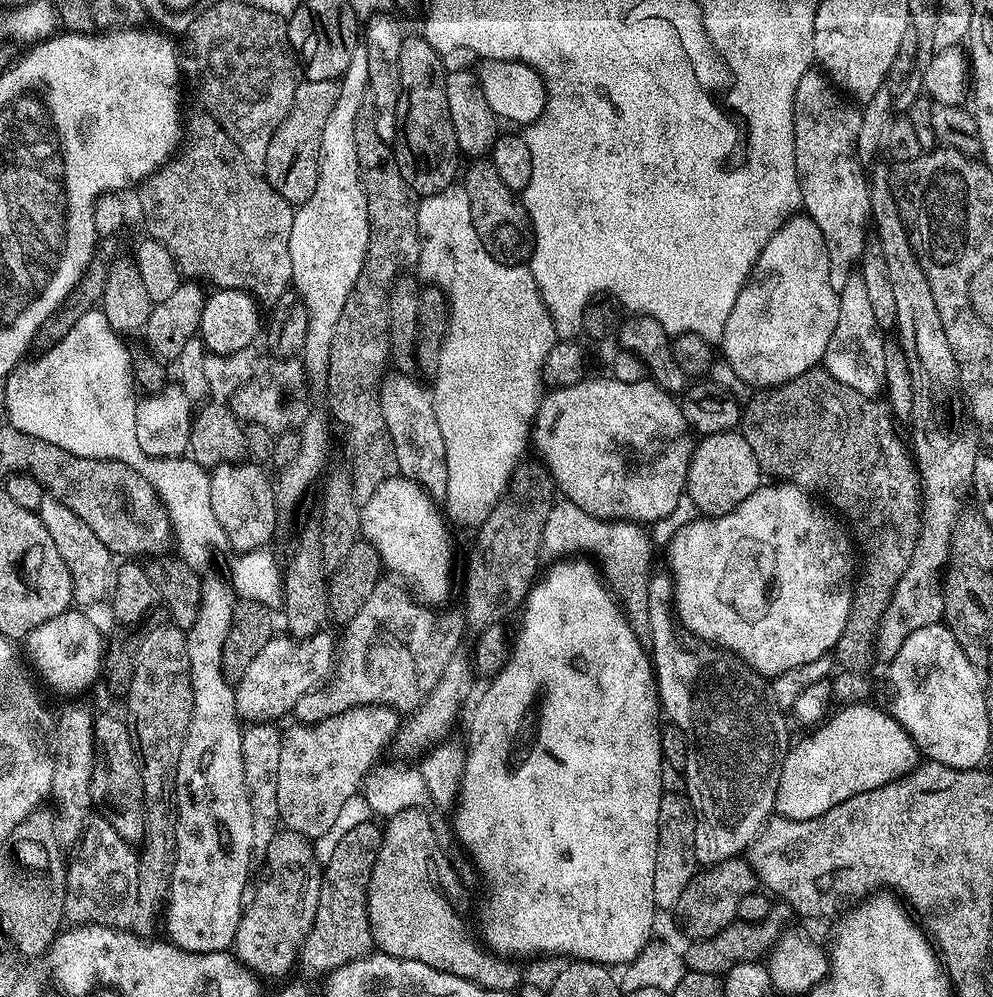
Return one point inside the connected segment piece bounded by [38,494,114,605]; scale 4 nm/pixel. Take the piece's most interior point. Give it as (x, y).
(91, 570)

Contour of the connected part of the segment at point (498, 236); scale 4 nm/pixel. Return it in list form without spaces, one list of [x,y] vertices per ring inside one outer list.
[[[476,158],[469,164],[472,165],[468,169],[465,167],[462,172],[462,187],[466,190],[466,198],[470,198],[470,218],[474,222],[474,230],[478,230],[478,238],[482,238],[488,253],[497,260],[510,264],[527,261],[533,246],[532,223],[528,221],[528,211],[524,209],[521,197],[512,192],[502,178],[498,178],[498,170],[494,170],[491,159]]]

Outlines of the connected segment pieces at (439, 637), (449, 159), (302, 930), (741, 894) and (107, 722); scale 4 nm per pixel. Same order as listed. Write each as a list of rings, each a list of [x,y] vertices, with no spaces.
[[[382,578],[378,584],[376,584],[372,593],[370,593],[368,599],[364,601],[364,604],[350,621],[347,621],[345,625],[346,634],[344,636],[344,646],[342,648],[341,660],[337,663],[335,672],[329,682],[329,684],[323,686],[319,690],[308,692],[297,702],[294,709],[294,716],[297,716],[299,723],[304,726],[311,724],[317,724],[320,721],[324,721],[330,717],[336,717],[344,712],[348,712],[352,708],[363,707],[387,707],[391,711],[398,714],[411,714],[421,707],[428,700],[429,694],[434,690],[434,686],[441,680],[442,672],[446,670],[446,666],[449,665],[453,657],[457,655],[459,651],[459,644],[462,640],[464,632],[467,629],[467,619],[463,611],[460,612],[436,612],[414,600],[409,592],[400,584],[388,580],[390,578]]]
[[[405,35],[402,42],[402,51],[398,53],[398,66],[402,74],[402,90],[398,102],[398,114],[396,122],[398,135],[394,145],[396,161],[400,163],[402,178],[411,186],[417,197],[433,196],[444,188],[453,187],[458,169],[461,167],[462,153],[458,146],[458,138],[454,138],[454,122],[450,122],[450,106],[446,106],[446,67],[445,57],[436,51],[430,42],[426,42],[423,35]]]
[[[280,830],[267,841],[266,847],[260,885],[256,893],[255,888],[251,893],[238,922],[234,955],[248,972],[272,980],[275,976],[287,977],[292,964],[294,968],[298,949],[312,929],[314,914],[318,914],[322,872],[307,836]]]
[[[747,859],[724,860],[693,876],[686,890],[682,890],[682,898],[678,898],[674,915],[680,919],[680,928],[688,935],[689,941],[705,940],[736,920],[738,910],[745,903],[744,899],[755,888],[758,888],[758,881]]]
[[[102,718],[100,722],[94,722],[94,762],[91,772],[89,794],[91,801],[95,805],[102,804],[110,807],[107,811],[105,810],[104,817],[114,826],[114,830],[117,830],[123,840],[131,844],[136,844],[143,840],[145,816],[144,807],[138,804],[138,800],[140,800],[140,784],[138,784],[136,770],[134,770],[134,764],[132,764],[132,758],[130,758],[130,748],[128,748],[126,734],[124,734],[122,726],[116,724],[116,722],[110,720],[110,718]]]

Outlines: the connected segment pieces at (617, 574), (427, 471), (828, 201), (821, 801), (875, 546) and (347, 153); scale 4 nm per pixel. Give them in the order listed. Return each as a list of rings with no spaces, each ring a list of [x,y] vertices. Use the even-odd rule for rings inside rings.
[[[567,498],[561,499],[559,502],[553,503],[552,509],[550,510],[550,518],[546,518],[546,530],[542,530],[542,542],[544,543],[543,551],[545,553],[548,552],[552,555],[552,558],[564,558],[569,554],[580,554],[584,548],[586,548],[590,552],[598,552],[602,559],[604,559],[604,564],[602,563],[602,574],[606,579],[608,586],[612,589],[613,593],[622,601],[622,607],[628,617],[628,620],[631,621],[632,627],[637,630],[647,629],[648,626],[648,578],[650,575],[651,569],[650,566],[652,564],[652,550],[648,546],[648,542],[646,540],[645,534],[640,530],[641,525],[636,522],[629,522],[627,520],[603,520],[602,518],[598,518],[597,516],[592,516],[586,510],[582,508],[582,506],[576,506],[574,502],[568,500]]]
[[[389,375],[380,385],[380,405],[382,416],[386,422],[386,428],[392,439],[394,454],[396,455],[396,467],[399,475],[405,476],[419,486],[424,493],[436,502],[447,501],[446,486],[446,442],[442,442],[442,429],[438,427],[438,414],[436,413],[436,401],[433,393],[428,392],[416,380],[411,380],[411,375]]]
[[[809,70],[802,74],[798,90],[794,90],[792,107],[800,203],[822,232],[830,262],[830,286],[834,286],[838,293],[853,279],[855,272],[852,271],[855,268],[857,271],[858,265],[865,259],[864,247],[868,244],[868,236],[870,240],[872,211],[868,176],[856,159],[858,130],[862,123],[860,115],[861,109],[837,91],[823,71]]]
[[[872,702],[861,704],[845,704],[839,710],[833,711],[827,717],[827,720],[815,729],[814,736],[808,736],[805,740],[800,740],[791,745],[788,755],[784,757],[782,762],[782,774],[778,778],[778,794],[776,795],[775,815],[785,816],[788,820],[809,820],[810,818],[818,818],[822,814],[826,814],[826,810],[830,810],[834,806],[838,806],[838,802],[846,802],[846,798],[854,798],[854,794],[866,794],[866,790],[878,790],[882,786],[886,786],[890,782],[900,780],[903,776],[909,776],[918,767],[918,761],[921,759],[920,749],[916,743],[910,738],[910,734],[906,734],[906,730],[896,721],[891,711],[875,708]]]
[[[822,366],[806,370],[806,374],[798,374],[798,378],[790,378],[790,382],[786,382],[785,384],[753,391],[743,405],[742,415],[740,417],[739,431],[743,432],[746,442],[750,442],[750,450],[754,450],[754,458],[758,458],[761,473],[768,475],[769,472],[769,474],[772,475],[769,477],[775,478],[780,482],[791,481],[791,483],[797,484],[798,487],[803,488],[804,491],[809,494],[821,492],[821,494],[829,500],[827,503],[846,521],[847,527],[850,529],[851,535],[858,545],[858,552],[862,557],[862,567],[859,569],[852,589],[852,613],[850,614],[850,618],[846,618],[846,630],[842,630],[842,638],[838,638],[834,649],[835,659],[839,661],[839,663],[841,660],[842,663],[840,664],[846,671],[867,673],[869,669],[871,669],[871,664],[874,664],[876,654],[876,625],[882,618],[886,606],[890,606],[890,598],[894,594],[894,586],[898,582],[898,578],[902,578],[902,574],[906,570],[908,559],[914,550],[916,532],[920,528],[918,476],[914,471],[913,459],[906,451],[905,445],[904,448],[900,445],[892,424],[894,425],[894,417],[892,413],[889,412],[888,405],[883,399],[873,398],[866,394],[858,394],[858,390],[854,390],[850,386],[838,382],[838,378],[834,378]]]
[[[363,42],[357,43],[350,66],[346,66],[338,83],[338,98],[326,126],[322,126],[322,146],[318,166],[318,186],[306,203],[295,209],[294,226],[290,230],[290,262],[292,284],[306,302],[310,314],[310,330],[306,330],[306,342],[302,359],[309,373],[328,371],[330,342],[334,342],[334,326],[342,318],[346,298],[360,280],[362,266],[368,257],[370,222],[368,199],[364,193],[362,174],[358,166],[358,149],[354,142],[354,122],[358,122],[358,110],[362,98],[368,95],[370,66],[366,62],[368,51]]]

